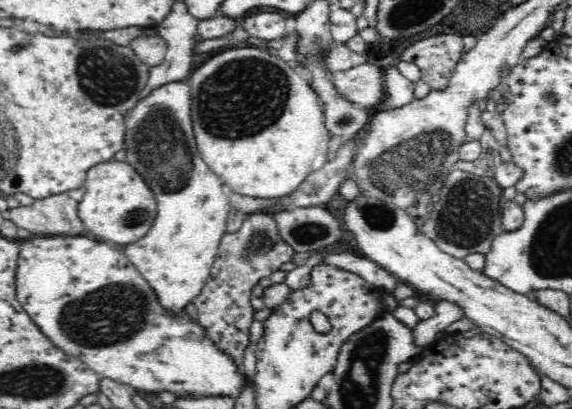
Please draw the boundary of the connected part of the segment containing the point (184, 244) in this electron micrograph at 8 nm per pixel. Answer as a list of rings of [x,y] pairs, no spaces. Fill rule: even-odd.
[[[188,80],[170,81],[151,89],[140,98],[132,111],[128,111],[124,125],[126,125],[126,161],[138,171],[142,179],[146,179],[146,185],[154,191],[157,214],[152,229],[149,229],[138,243],[126,245],[120,250],[146,278],[166,310],[175,312],[185,309],[208,282],[220,242],[223,235],[227,234],[226,221],[232,208],[228,198],[229,191],[200,157],[192,131],[191,89]]]

